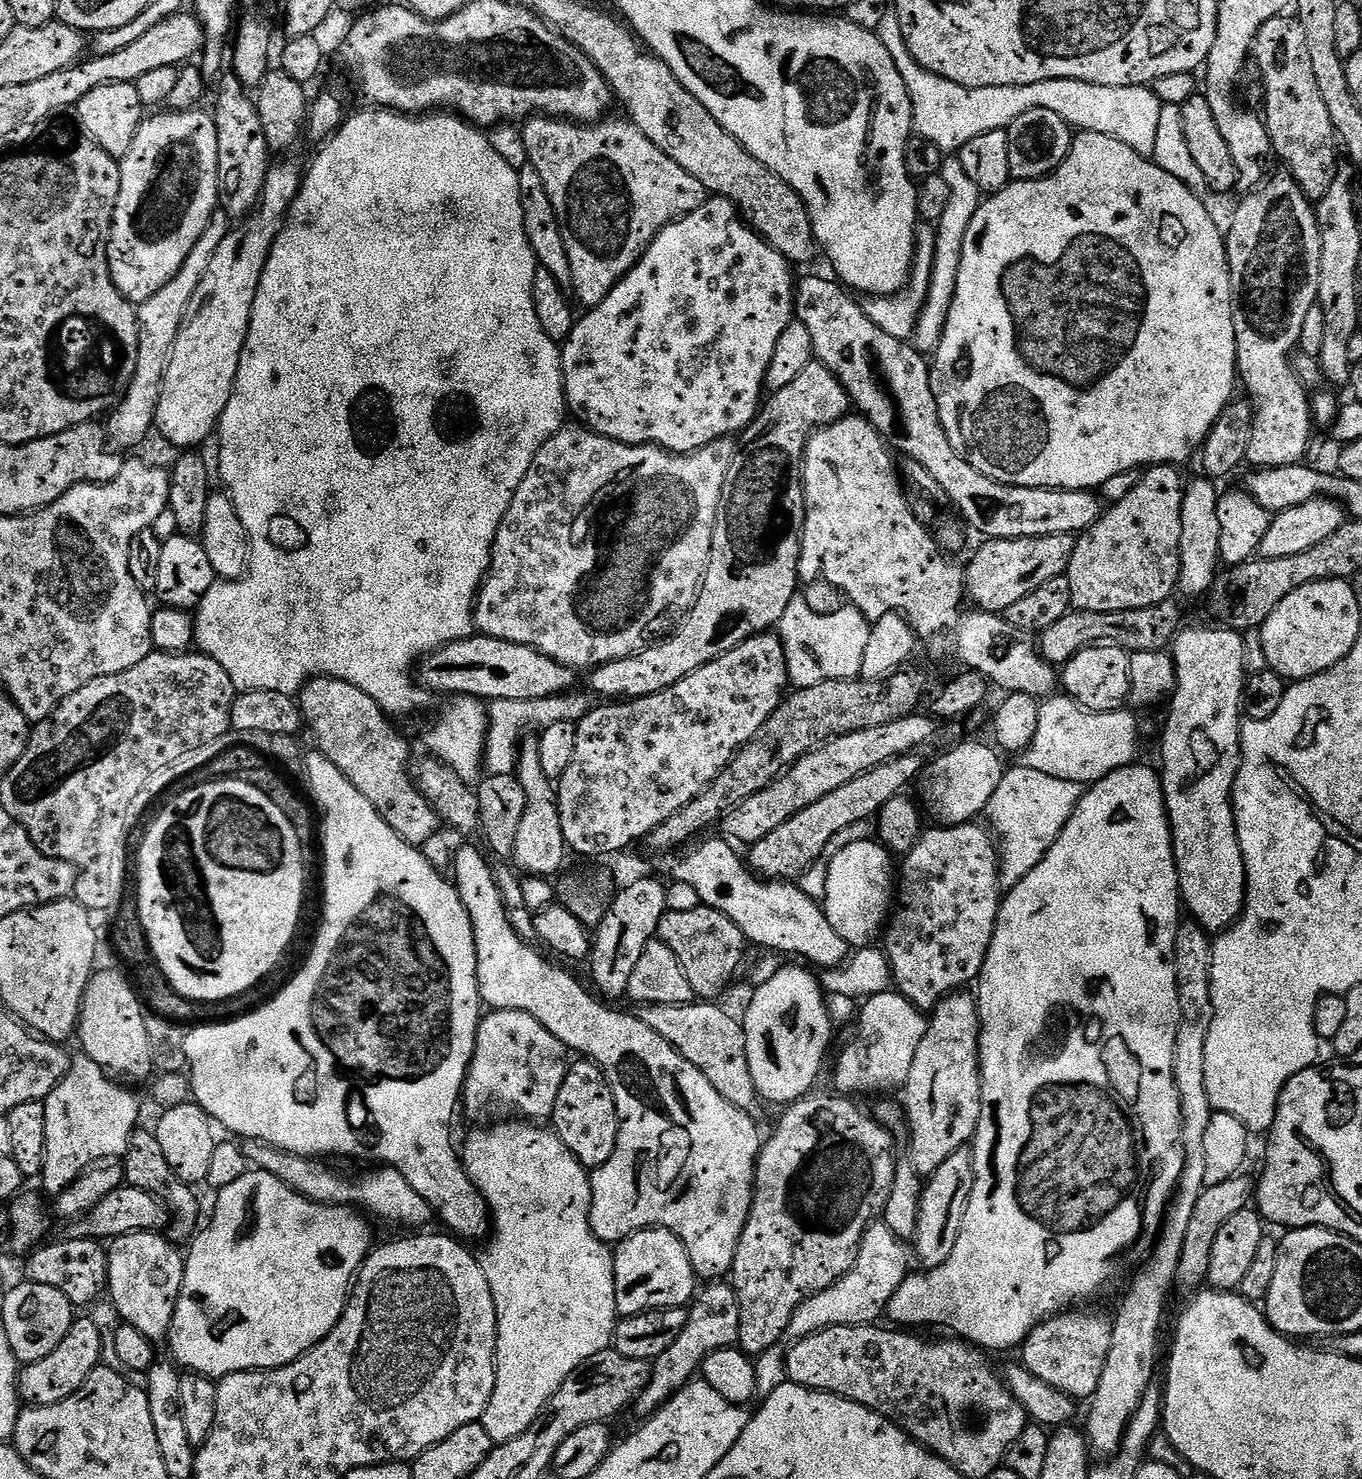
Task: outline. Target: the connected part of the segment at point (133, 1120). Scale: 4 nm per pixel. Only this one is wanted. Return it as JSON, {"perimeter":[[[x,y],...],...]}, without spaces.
{"perimeter":[[[80,1054],[73,1059],[62,1082],[58,1082],[55,1090],[42,1102],[46,1110],[46,1158],[42,1173],[46,1191],[59,1194],[70,1187],[88,1168],[115,1161],[127,1153],[130,1138],[141,1123],[140,1100],[130,1089],[123,1086],[128,1087],[105,1072],[104,1068],[98,1066],[98,1062],[94,1062],[89,1056]]]}

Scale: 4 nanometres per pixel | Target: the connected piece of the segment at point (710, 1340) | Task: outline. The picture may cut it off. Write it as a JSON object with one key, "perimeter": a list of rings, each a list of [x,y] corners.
{"perimeter":[[[705,1283],[702,1291],[695,1297],[694,1303],[688,1308],[688,1321],[682,1334],[678,1334],[678,1338],[674,1338],[674,1343],[661,1356],[651,1361],[652,1377],[648,1379],[648,1384],[634,1401],[634,1409],[636,1408],[640,1418],[653,1416],[666,1401],[682,1391],[687,1384],[691,1384],[697,1373],[701,1371],[705,1358],[714,1354],[714,1350],[737,1347],[740,1343],[739,1325],[738,1298],[731,1283]]]}

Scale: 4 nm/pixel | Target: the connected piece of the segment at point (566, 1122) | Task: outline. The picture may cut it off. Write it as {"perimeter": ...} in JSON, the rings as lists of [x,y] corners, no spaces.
{"perimeter":[[[587,1058],[577,1061],[577,1064],[576,1061],[569,1063],[551,1119],[556,1120],[554,1131],[568,1147],[570,1154],[574,1154],[574,1158],[578,1158],[578,1162],[585,1168],[595,1170],[610,1162],[610,1154],[614,1154],[614,1146],[618,1142],[620,1115],[604,1070]]]}

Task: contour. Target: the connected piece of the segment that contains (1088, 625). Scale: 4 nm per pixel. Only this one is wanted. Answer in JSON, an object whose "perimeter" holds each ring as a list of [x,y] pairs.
{"perimeter":[[[1169,598],[1158,602],[1154,606],[1146,606],[1142,610],[1114,610],[1113,612],[1070,611],[1066,614],[1066,618],[1061,618],[1059,622],[1054,622],[1054,626],[1046,626],[1046,630],[1039,633],[1038,651],[1053,666],[1068,664],[1070,658],[1074,658],[1074,654],[1078,654],[1087,648],[1092,648],[1095,644],[1113,644],[1119,648],[1124,648],[1129,654],[1133,652],[1163,652],[1175,641],[1176,633],[1182,627],[1180,608],[1174,601],[1175,599]]]}

